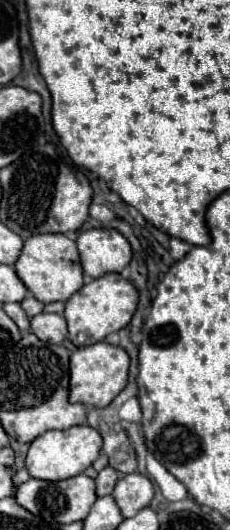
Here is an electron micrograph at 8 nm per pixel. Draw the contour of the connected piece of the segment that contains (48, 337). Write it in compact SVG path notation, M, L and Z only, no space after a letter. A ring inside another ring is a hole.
M37 314L31 318L31 328L39 340L49 344L61 344L67 338L67 322L61 314Z

